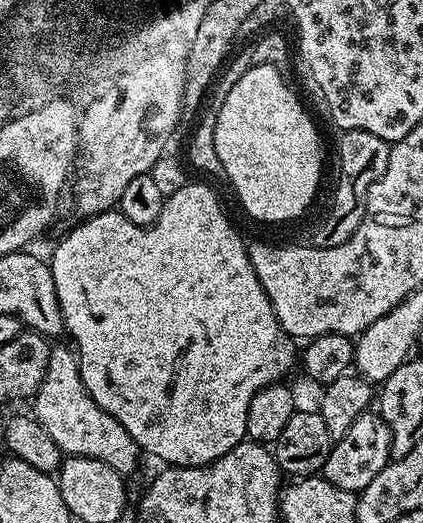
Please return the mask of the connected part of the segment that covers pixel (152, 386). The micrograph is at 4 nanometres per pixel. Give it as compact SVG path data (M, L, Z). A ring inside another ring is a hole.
M187 181L180 192L172 192L162 203L162 211L153 226L132 224L117 209L111 208L102 214L95 214L82 220L75 230L70 230L58 242L54 255L49 255L52 280L56 286L56 296L60 304L65 333L70 334L76 351L80 380L84 388L109 416L114 416L127 429L128 435L138 445L139 451L159 458L162 464L171 466L206 466L214 462L236 443L246 438L248 404L260 388L281 383L282 378L296 366L295 339L282 330L276 320L276 312L252 268L252 260L246 251L247 243L242 242L236 227L230 223L218 194L202 182Z

